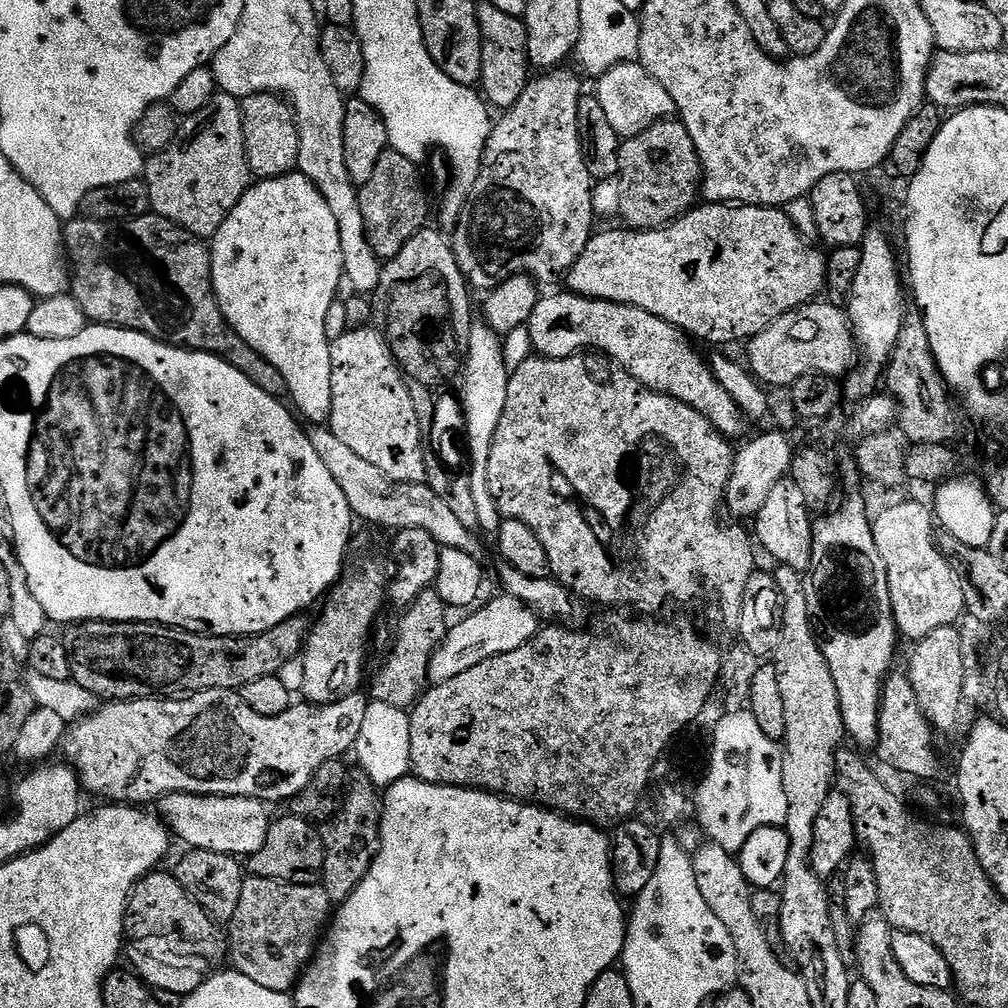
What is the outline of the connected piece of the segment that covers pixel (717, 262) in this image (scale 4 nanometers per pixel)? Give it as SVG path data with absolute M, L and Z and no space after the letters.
M704 202L665 228L642 232L619 227L613 232L597 231L593 235L584 253L566 273L567 291L592 300L609 300L641 308L670 322L696 342L747 342L766 330L770 322L782 318L782 314L813 303L819 297L816 295L825 291L824 275L828 269L825 253L810 246L794 222L790 222L784 208Z

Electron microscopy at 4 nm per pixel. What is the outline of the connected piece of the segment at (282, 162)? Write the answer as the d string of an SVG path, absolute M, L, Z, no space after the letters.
M259 92L243 97L242 107L246 154L253 177L273 180L276 176L297 171L300 163L300 135L291 103L279 94Z

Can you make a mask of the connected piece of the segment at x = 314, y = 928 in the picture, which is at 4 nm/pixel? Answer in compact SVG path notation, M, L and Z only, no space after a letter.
M249 875L242 886L238 910L234 910L234 918L230 922L230 956L236 959L235 971L246 974L246 978L250 978L250 982L258 982L258 986L266 986L266 990L291 993L300 983L304 969L312 963L333 915L333 902L320 884L291 884Z

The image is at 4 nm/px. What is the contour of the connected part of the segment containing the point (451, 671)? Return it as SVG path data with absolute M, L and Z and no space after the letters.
M507 594L499 595L485 608L477 607L468 614L473 616L468 616L457 624L455 621L449 627L440 648L432 655L428 679L433 685L450 682L452 678L458 678L458 674L466 674L466 670L471 670L498 654L510 654L510 650L518 650L536 637L542 627L541 617L518 598Z

